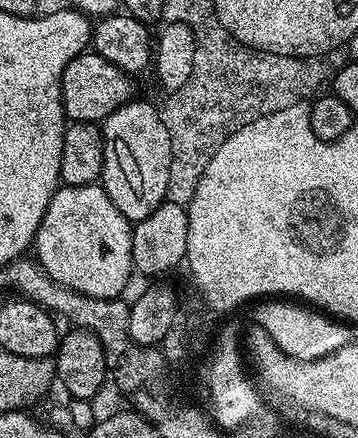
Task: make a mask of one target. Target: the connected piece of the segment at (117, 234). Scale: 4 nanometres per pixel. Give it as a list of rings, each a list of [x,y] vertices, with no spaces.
[[[63,185],[53,193],[53,197],[49,201],[45,217],[35,234],[33,255],[39,266],[43,268],[43,272],[53,281],[89,297],[117,299],[124,294],[122,291],[126,289],[131,275],[133,276],[132,226],[131,220],[123,216],[121,209],[117,209],[117,205],[113,205],[113,201],[109,201],[102,186],[69,187]]]

